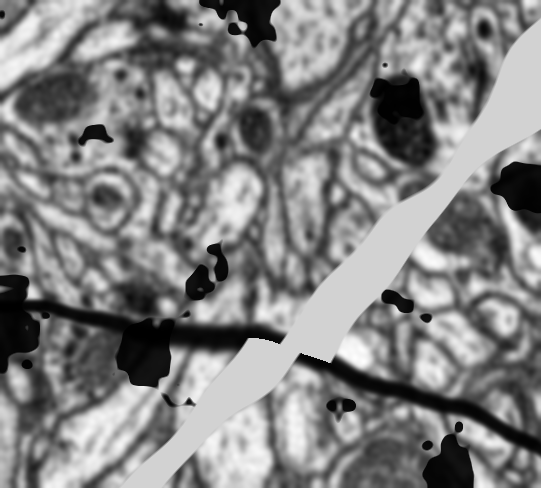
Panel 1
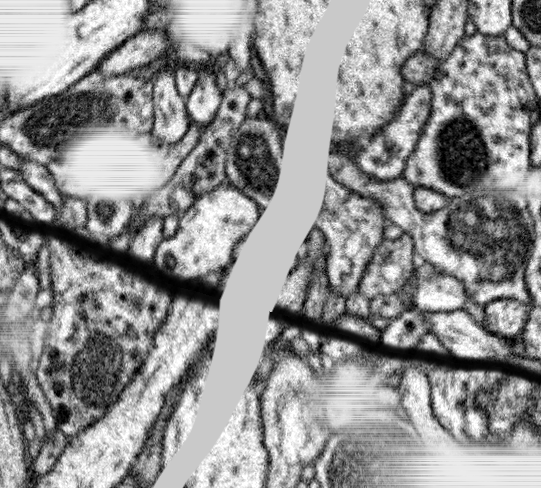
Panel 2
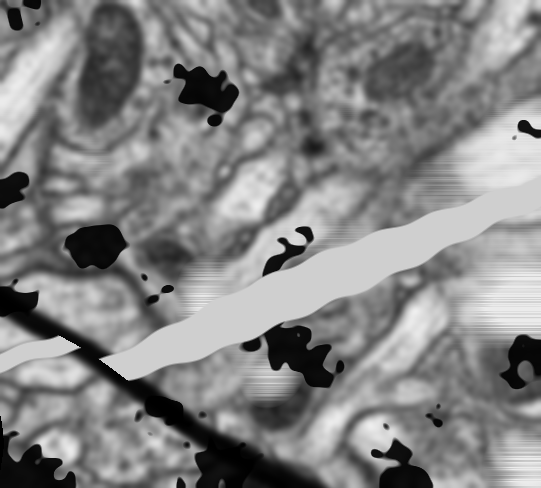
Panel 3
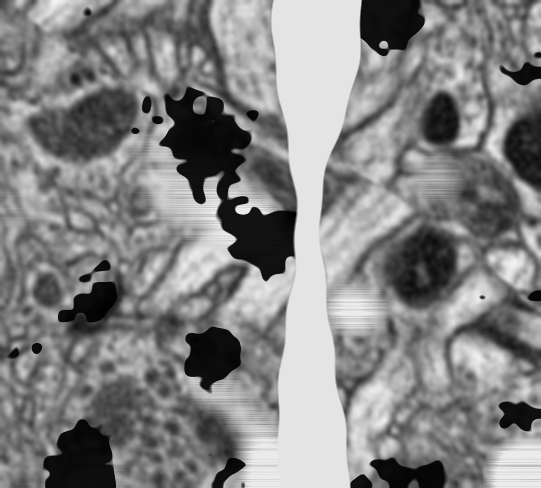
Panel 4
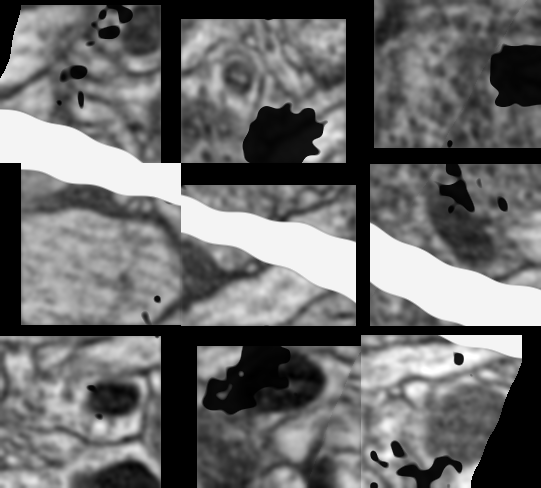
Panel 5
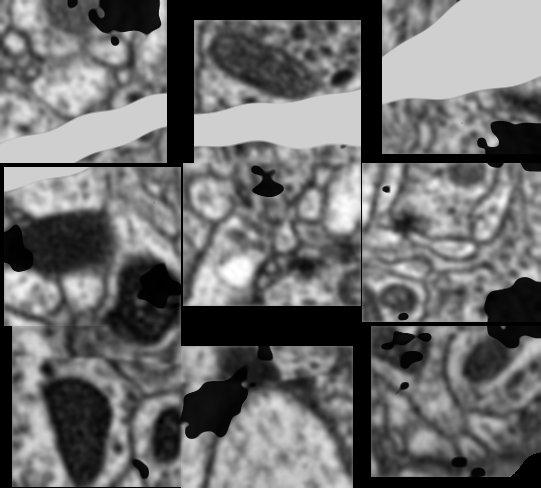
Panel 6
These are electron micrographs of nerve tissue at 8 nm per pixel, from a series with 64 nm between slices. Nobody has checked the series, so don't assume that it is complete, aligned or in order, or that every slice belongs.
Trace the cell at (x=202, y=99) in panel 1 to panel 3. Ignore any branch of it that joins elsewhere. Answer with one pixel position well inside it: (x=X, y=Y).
(x=83, y=207)

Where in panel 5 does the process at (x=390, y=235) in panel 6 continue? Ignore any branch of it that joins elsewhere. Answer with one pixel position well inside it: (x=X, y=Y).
(x=268, y=45)

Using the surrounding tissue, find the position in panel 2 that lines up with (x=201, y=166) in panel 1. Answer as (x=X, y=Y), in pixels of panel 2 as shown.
(x=188, y=181)

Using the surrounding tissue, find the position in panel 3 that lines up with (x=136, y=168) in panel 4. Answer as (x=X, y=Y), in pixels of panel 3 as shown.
(x=156, y=108)

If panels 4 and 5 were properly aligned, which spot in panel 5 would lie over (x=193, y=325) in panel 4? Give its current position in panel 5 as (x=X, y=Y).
(x=378, y=135)

